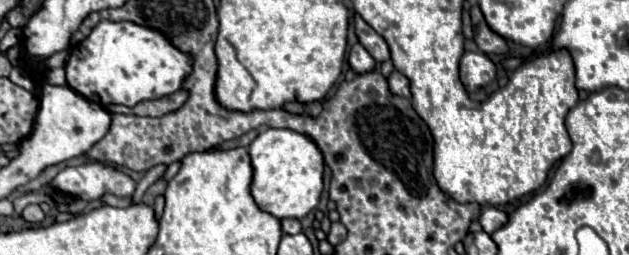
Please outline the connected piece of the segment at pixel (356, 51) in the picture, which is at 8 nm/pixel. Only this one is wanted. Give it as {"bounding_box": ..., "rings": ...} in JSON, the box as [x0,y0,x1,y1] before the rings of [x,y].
{"bounding_box":[348,44,376,74],"rings":[[[354,44],[354,46],[352,46],[350,56],[348,56],[348,62],[350,62],[350,68],[352,68],[356,74],[370,72],[370,70],[374,70],[374,66],[376,66],[374,58],[364,50],[362,44]]]}

